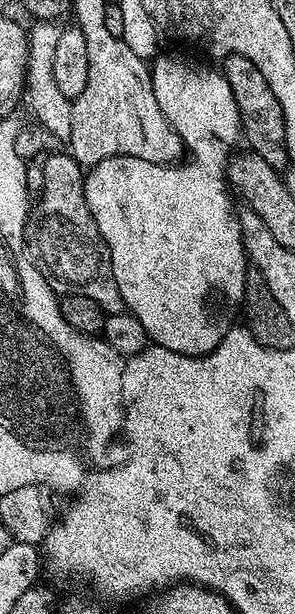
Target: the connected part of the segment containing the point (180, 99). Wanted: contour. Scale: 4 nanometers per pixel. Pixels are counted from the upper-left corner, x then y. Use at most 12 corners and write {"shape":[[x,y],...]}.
{"shape":[[160,55],[185,163],[103,161],[84,198],[149,342],[204,357],[250,262],[219,68]]}

